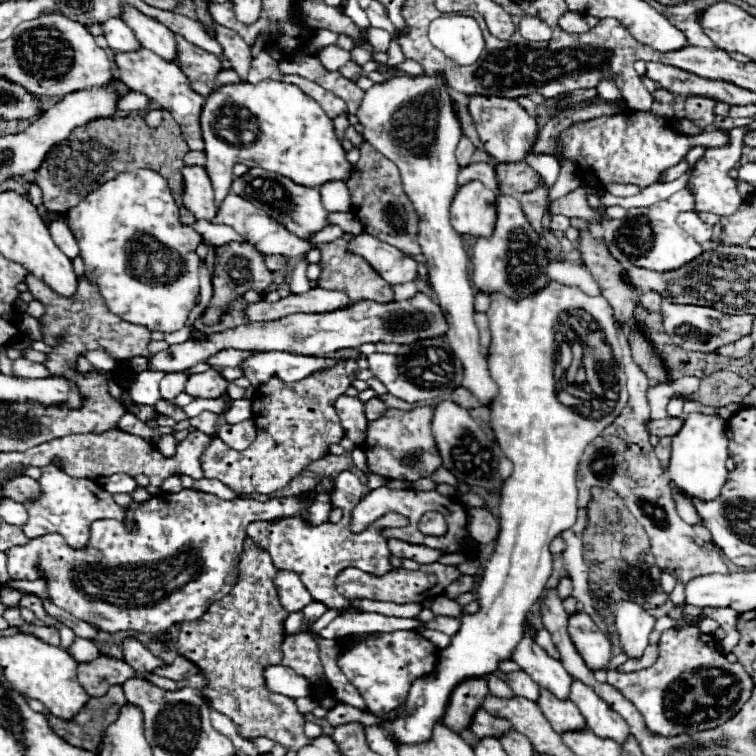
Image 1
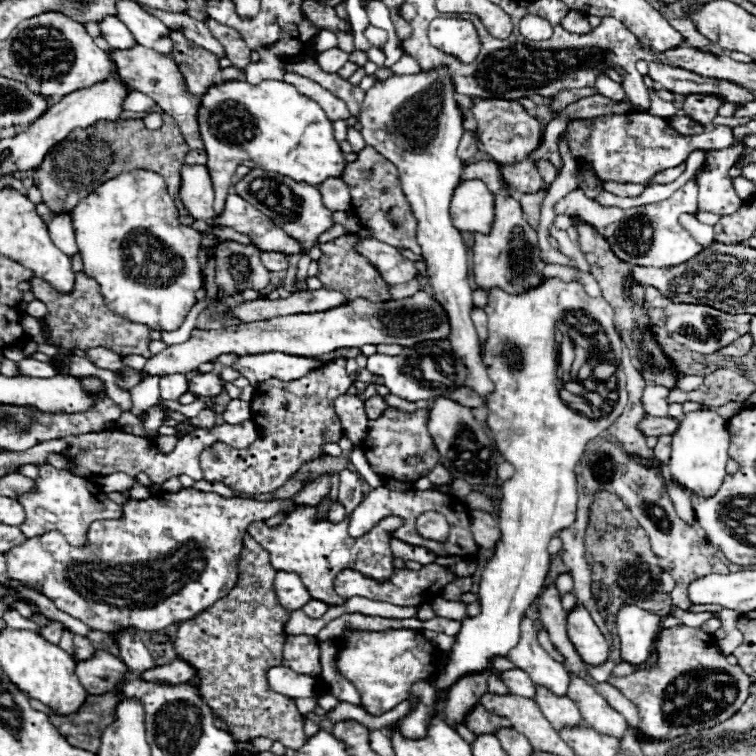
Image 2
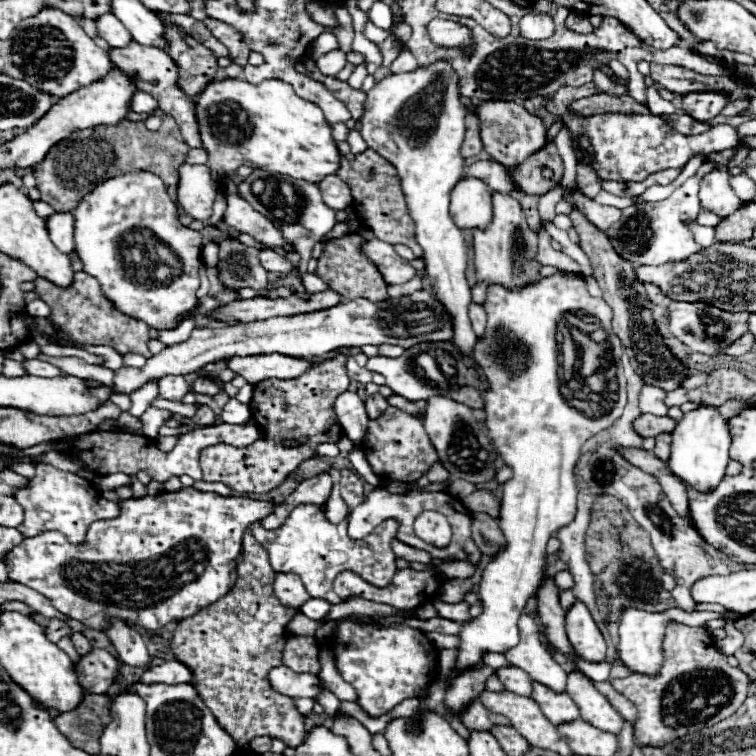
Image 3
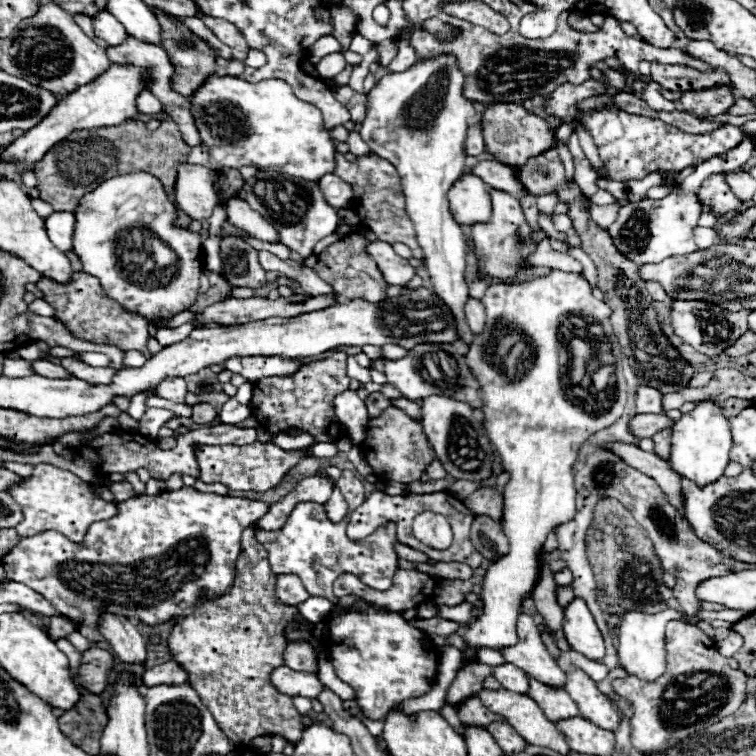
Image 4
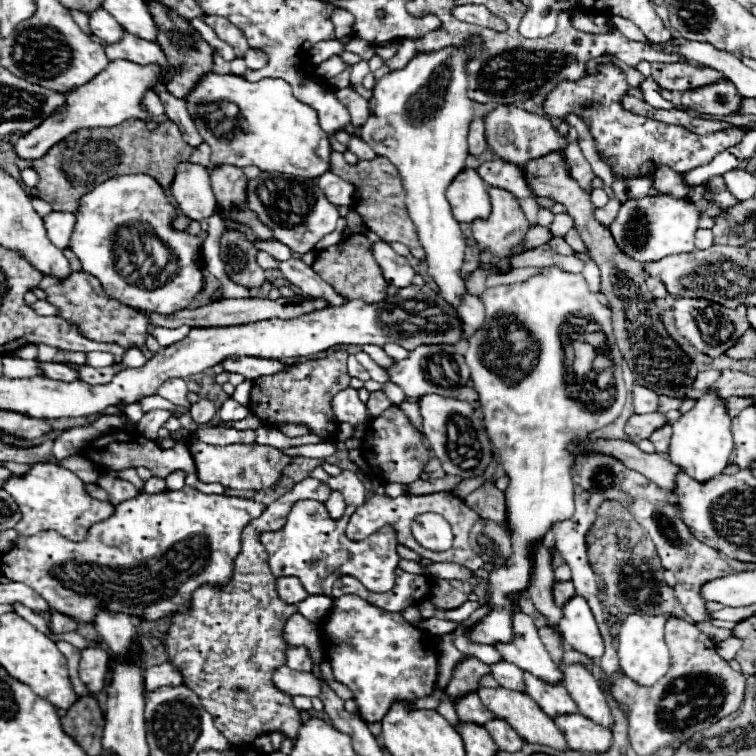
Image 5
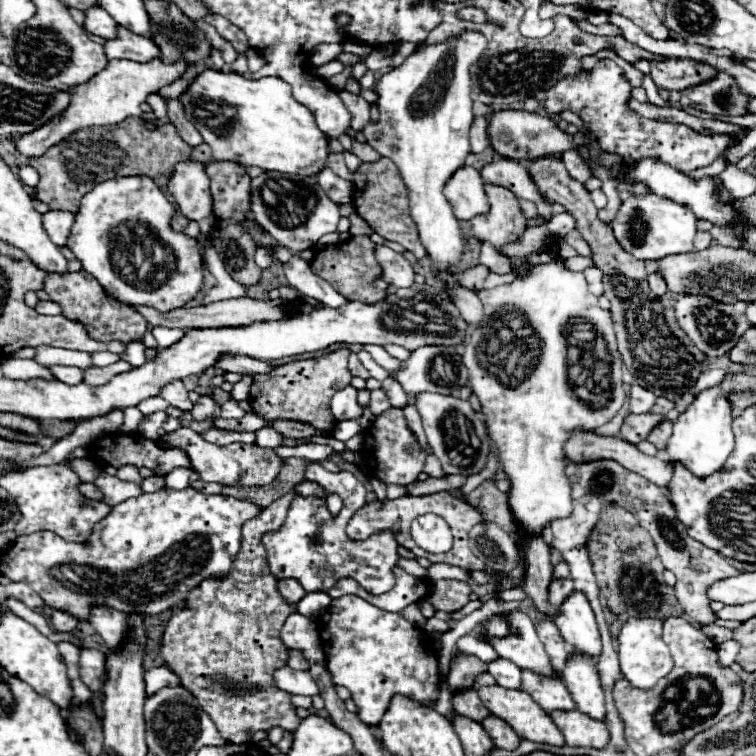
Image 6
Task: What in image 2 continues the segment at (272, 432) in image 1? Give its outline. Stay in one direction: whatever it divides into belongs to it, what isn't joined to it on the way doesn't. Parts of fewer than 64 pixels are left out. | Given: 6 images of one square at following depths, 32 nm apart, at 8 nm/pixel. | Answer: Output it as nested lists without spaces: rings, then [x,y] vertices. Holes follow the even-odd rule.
[[[336,358],[332,364],[306,374],[302,380],[266,380],[266,384],[258,384],[252,398],[252,416],[258,428],[258,440],[254,440],[246,450],[222,446],[222,442],[208,446],[200,456],[204,478],[224,482],[234,492],[268,494],[284,486],[306,462],[320,458],[324,444],[342,438],[334,400],[352,384],[344,366],[346,358]]]

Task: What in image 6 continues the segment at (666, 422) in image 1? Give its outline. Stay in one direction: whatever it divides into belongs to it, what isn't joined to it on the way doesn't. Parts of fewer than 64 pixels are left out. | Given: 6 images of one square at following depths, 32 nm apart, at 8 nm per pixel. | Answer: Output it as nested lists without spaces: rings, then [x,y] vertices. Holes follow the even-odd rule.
[[[630,414],[622,424],[622,438],[626,442],[638,444],[640,440],[646,440],[650,436],[650,432],[654,430],[654,426],[658,426],[658,422],[662,422],[662,420],[664,420],[664,416],[660,416],[660,414],[644,414],[644,416]]]

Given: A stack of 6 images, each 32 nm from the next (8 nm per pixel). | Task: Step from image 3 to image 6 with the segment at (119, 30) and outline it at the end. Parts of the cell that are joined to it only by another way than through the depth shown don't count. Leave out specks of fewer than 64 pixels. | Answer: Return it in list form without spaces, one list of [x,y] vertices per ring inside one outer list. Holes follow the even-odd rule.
[[[90,8],[84,12],[86,14],[86,30],[90,34],[96,34],[104,40],[114,40],[116,32],[118,32],[118,24],[114,18],[110,18],[110,14],[102,8]]]

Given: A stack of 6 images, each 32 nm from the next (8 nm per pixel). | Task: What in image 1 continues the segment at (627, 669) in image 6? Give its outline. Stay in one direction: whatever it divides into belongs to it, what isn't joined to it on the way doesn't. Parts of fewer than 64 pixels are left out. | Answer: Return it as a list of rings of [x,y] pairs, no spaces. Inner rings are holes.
[[[620,600],[616,604],[616,632],[620,636],[622,650],[630,658],[640,658],[648,646],[648,634],[652,632],[656,618],[634,602]]]

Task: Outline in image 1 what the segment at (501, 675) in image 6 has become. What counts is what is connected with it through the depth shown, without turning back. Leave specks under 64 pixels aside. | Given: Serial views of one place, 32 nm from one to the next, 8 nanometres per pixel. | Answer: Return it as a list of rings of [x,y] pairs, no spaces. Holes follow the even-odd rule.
[[[508,672],[506,684],[510,684],[510,688],[514,690],[516,696],[522,696],[526,700],[536,702],[540,696],[540,686],[534,684],[534,680],[530,680],[530,676],[526,672]]]

